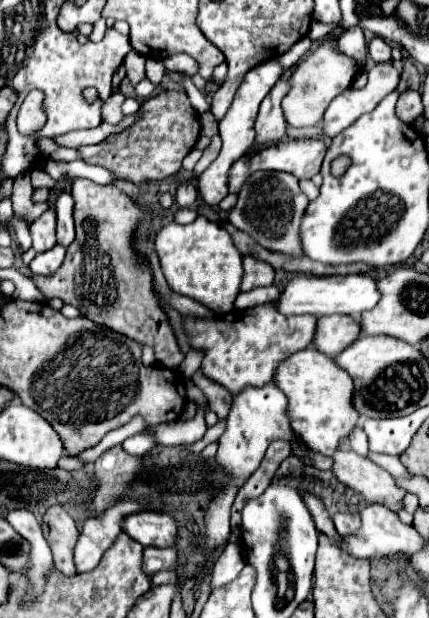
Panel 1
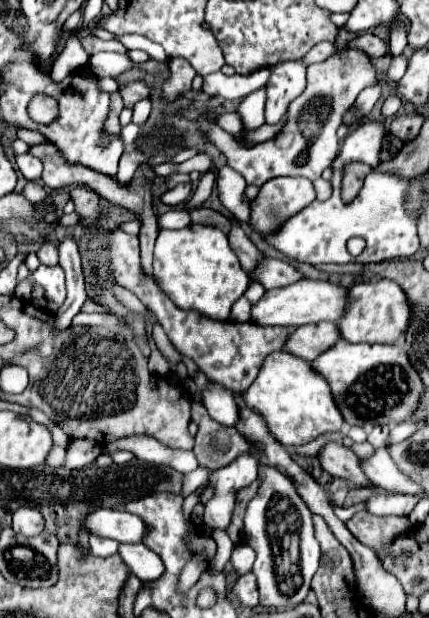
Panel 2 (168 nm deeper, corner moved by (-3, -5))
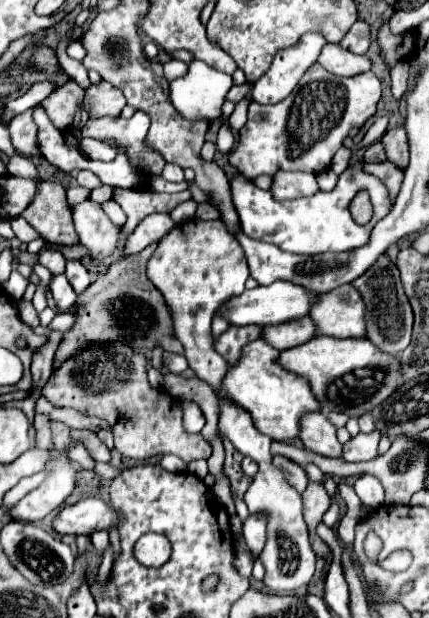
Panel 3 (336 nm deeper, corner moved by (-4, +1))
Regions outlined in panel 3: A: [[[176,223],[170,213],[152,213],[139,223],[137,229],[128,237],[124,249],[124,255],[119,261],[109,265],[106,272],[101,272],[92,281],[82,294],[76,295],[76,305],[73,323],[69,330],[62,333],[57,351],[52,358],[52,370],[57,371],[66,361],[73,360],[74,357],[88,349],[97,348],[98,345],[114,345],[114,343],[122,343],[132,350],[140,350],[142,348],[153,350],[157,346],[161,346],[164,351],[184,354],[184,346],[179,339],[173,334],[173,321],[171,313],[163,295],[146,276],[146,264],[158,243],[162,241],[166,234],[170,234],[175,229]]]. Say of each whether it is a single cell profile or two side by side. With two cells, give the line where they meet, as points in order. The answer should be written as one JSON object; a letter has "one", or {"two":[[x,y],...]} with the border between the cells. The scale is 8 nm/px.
{"A":{"two":[[157,243],[152,242],[137,252],[124,255]]}}

